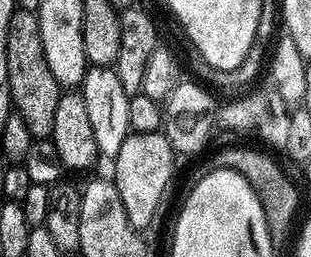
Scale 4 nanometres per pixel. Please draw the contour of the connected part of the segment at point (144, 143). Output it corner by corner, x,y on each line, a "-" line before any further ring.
130,132
129,137
123,139
123,147
119,147
119,155
111,159
111,180
119,191
119,199
123,199
123,207
127,210
127,219
133,229
145,231
156,219
157,208
173,181
173,160
175,154
164,132

